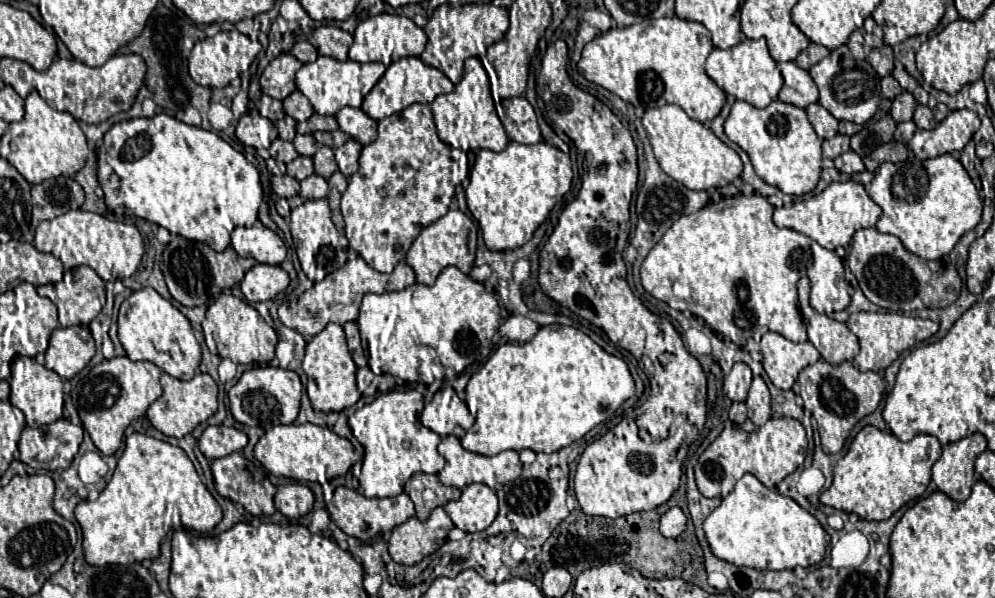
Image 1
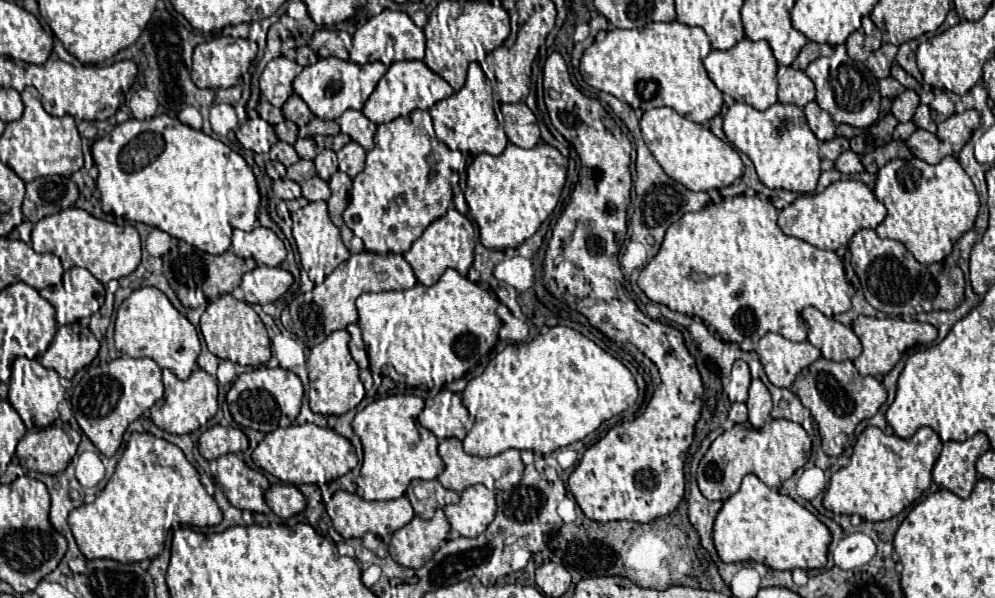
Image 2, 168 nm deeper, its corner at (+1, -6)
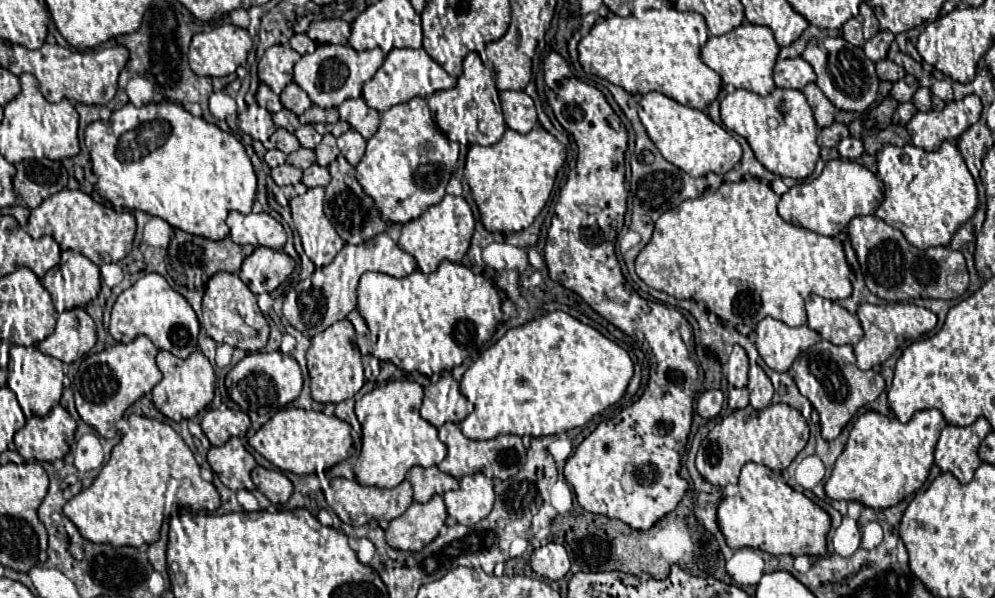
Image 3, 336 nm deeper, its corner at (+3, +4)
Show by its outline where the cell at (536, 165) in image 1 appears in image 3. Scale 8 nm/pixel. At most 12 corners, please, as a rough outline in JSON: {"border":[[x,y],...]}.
{"border":[[541,125],[467,153],[485,229],[529,227],[565,147]]}

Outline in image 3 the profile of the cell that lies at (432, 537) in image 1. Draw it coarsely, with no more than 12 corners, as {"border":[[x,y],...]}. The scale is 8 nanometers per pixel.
{"border":[[441,495],[411,507],[387,527],[387,543],[421,551],[445,527]]}

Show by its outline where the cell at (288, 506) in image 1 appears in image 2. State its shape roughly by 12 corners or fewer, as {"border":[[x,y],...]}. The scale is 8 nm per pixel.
{"border":[[271,485],[265,501],[283,519],[307,505],[295,485]]}

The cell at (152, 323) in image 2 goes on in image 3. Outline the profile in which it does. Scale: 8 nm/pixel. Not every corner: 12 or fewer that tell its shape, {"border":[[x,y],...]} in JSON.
{"border":[[149,273],[117,297],[109,333],[145,335],[185,359],[199,321],[181,293]]}

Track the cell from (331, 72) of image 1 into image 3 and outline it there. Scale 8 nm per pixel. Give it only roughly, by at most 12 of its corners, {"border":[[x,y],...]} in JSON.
{"border":[[317,45],[293,81],[323,107],[361,97],[381,49]]}

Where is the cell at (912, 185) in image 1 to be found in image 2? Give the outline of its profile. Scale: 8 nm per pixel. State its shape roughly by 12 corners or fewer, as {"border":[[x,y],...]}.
{"border":[[953,155],[889,161],[877,235],[943,261],[979,213]]}

